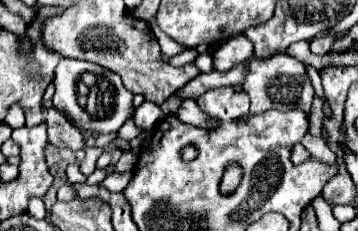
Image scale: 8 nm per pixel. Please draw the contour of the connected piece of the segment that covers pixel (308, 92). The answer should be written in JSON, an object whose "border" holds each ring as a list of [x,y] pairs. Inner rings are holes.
{"border":[[[278,54],[268,60],[252,60],[250,72],[242,82],[242,86],[244,92],[250,96],[250,112],[248,112],[250,116],[262,114],[266,110],[288,110],[288,106],[298,106],[306,114],[310,114],[314,88],[310,84],[304,64],[288,54]]]}

